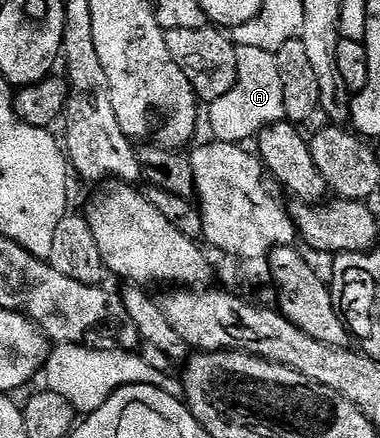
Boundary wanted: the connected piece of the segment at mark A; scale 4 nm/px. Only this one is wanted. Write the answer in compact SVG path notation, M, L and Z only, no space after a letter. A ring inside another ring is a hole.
M237 46L236 83L228 95L209 102L213 140L250 143L270 125L286 120L284 83L280 83L278 58L259 48ZM250 141L250 142L246 142Z

